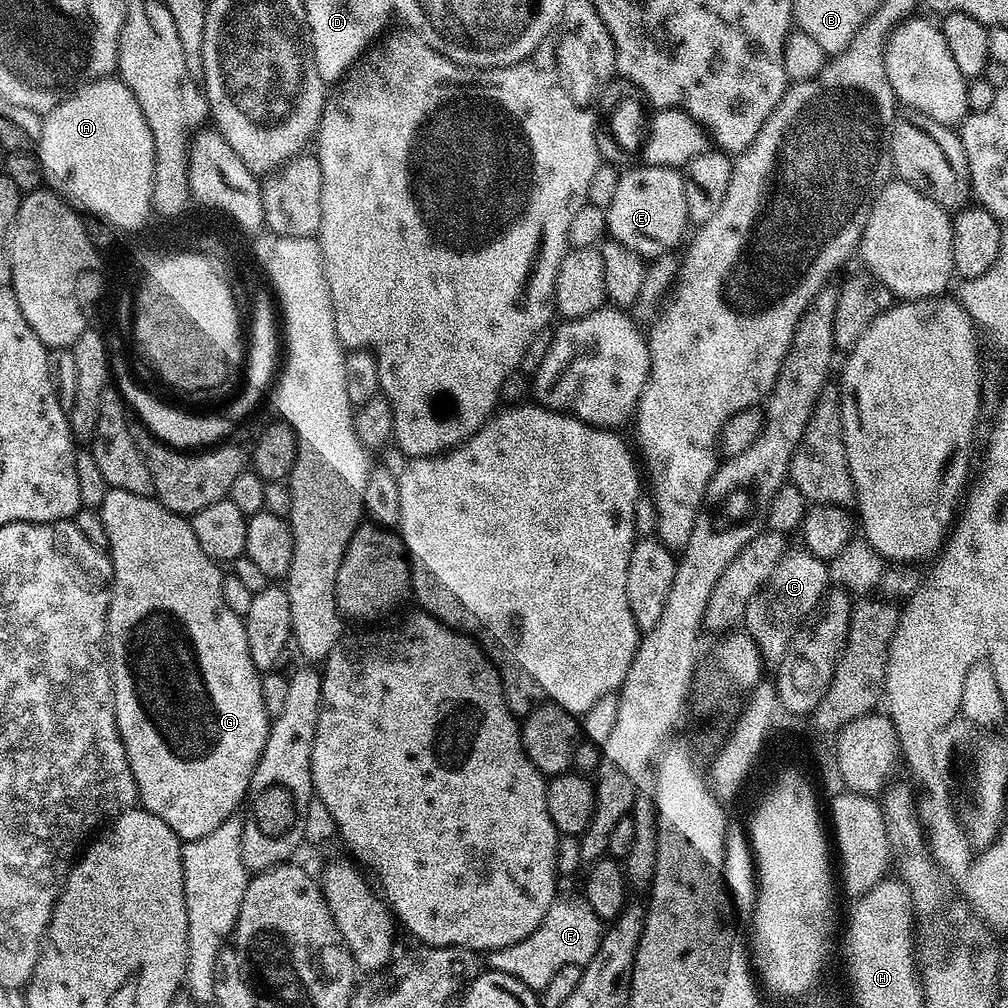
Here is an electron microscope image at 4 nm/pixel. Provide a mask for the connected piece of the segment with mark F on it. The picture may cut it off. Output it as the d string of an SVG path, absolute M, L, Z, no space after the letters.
M561 895L550 906L550 910L546 910L546 918L542 918L534 934L522 938L522 942L514 942L514 946L487 953L486 964L491 971L510 974L510 978L518 978L518 982L530 986L533 992L540 994L543 993L546 982L550 982L550 978L554 978L554 974L558 974L562 966L588 964L598 950L601 935L602 921L598 914L594 914L594 910L590 910L587 902L582 898L576 897L575 900L572 896Z

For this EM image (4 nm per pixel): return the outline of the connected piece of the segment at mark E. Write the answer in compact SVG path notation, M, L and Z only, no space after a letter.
M641 163L639 167L620 173L618 190L606 209L608 236L622 242L622 246L630 246L630 250L634 250L634 254L639 256L645 258L666 256L676 250L672 248L681 247L690 228L684 178L675 168L650 166L645 163Z

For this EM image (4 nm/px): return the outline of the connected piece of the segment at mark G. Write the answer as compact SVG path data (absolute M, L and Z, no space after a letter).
M109 488L103 504L98 509L102 522L106 526L108 539L107 553L112 558L112 597L108 603L108 635L106 655L112 670L112 693L114 694L114 714L118 734L122 738L122 746L126 750L126 762L130 762L130 774L134 774L136 795L139 803L150 814L162 818L170 830L187 842L206 838L206 834L218 830L222 822L233 819L237 815L236 807L245 803L250 786L250 778L262 758L262 750L266 746L266 738L270 727L270 717L266 714L266 706L262 706L261 672L254 666L254 658L250 658L250 646L246 646L246 630L244 621L230 606L226 606L226 598L222 598L222 582L225 573L221 565L208 557L198 546L198 538L194 538L191 523L178 513L160 505L160 501L151 496L130 494L126 490Z

